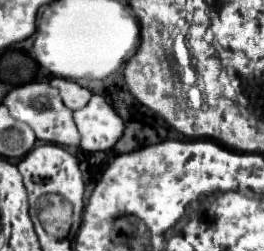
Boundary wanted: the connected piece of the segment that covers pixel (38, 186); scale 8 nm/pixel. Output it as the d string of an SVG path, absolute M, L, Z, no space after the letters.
M40 145L40 147L34 147L18 163L18 171L24 177L24 187L26 187L28 197L30 197L30 209L32 209L32 213L36 211L34 209L34 203L36 203L38 197L56 193L56 195L62 195L66 201L72 203L74 217L80 217L82 215L82 205L84 205L84 201L82 201L84 199L84 179L82 179L80 167L78 167L78 159L74 155L70 155L64 147L60 147L60 145Z

